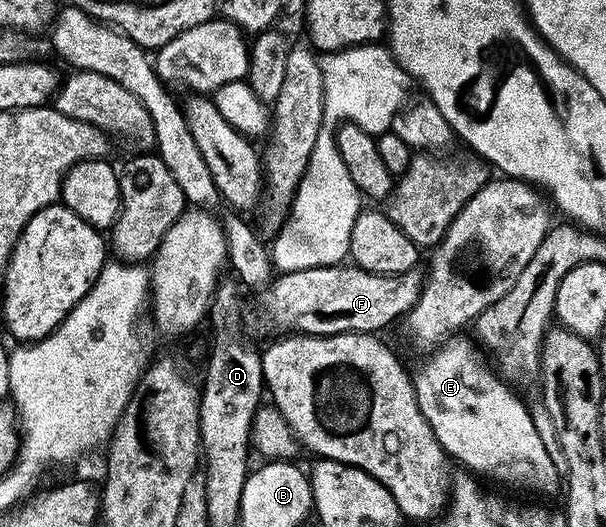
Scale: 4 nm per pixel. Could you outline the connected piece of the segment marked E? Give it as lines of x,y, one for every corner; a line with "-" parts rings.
451,337
444,341
438,348
435,348
430,358
419,367
418,373
413,376
414,393
417,396
417,405
420,407
421,414
424,415
425,421
432,427
433,434
441,443
443,449
451,458
454,457
458,461
463,461
467,470
473,471
475,474
483,473
486,477
491,477
494,481
503,481
506,485
515,485
518,489
531,489
534,493
554,493
558,489
560,476
556,468
552,465
551,459
548,459
548,454
544,449
544,443
541,442
540,435
534,426
534,419
531,410
526,410
526,405
520,398
514,397
515,390
507,386
505,382
500,380
498,375
491,369
485,369
482,366
482,357
477,349
466,339
458,339
459,337

